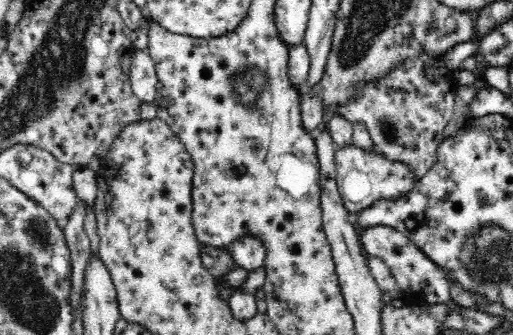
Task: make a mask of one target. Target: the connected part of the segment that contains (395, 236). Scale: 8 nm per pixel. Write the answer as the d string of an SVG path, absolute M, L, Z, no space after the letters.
M374 225L360 229L360 241L364 255L380 258L391 271L399 287L406 293L417 297L420 302L443 304L452 301L449 291L450 277L441 266L432 261L411 239L401 231L386 226Z

